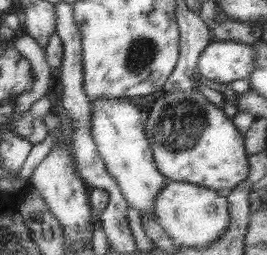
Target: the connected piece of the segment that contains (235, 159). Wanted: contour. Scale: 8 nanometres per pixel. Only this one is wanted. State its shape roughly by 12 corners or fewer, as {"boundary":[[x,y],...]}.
{"boundary":[[197,90],[157,98],[157,169],[220,192],[249,175],[244,138]]}

